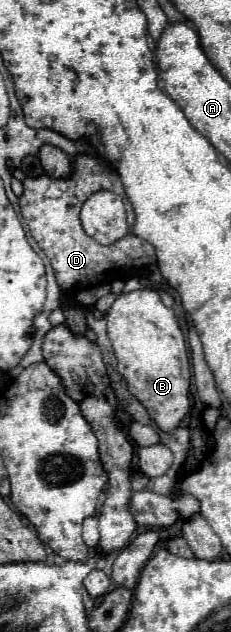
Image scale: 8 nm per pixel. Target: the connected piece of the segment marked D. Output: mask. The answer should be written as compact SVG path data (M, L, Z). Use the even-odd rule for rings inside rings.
M77 154L71 160L71 174L67 178L53 178L53 176L41 174L37 178L23 180L23 194L19 196L23 220L27 222L31 236L35 238L39 248L51 260L55 280L59 288L65 292L83 290L99 284L101 274L107 270L121 268L121 266L141 268L155 262L155 248L143 238L125 236L111 246L101 246L83 232L79 210L83 202L97 190L111 190L119 196L125 196L119 174L103 160L97 160L95 156L89 156L89 154Z

